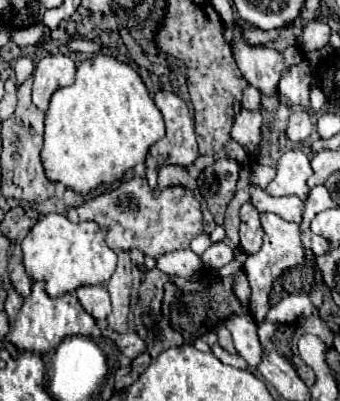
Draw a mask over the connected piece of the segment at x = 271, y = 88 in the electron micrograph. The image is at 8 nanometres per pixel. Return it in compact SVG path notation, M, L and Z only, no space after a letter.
M226 24L226 38L232 44L232 52L242 76L264 96L276 94L282 74L304 62L304 52L294 46L286 48L284 52L276 52L266 46L250 46L244 42L234 24Z

